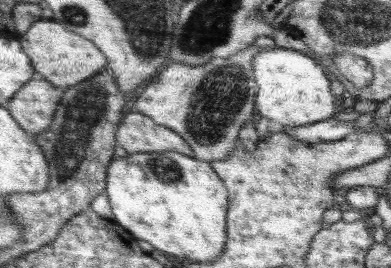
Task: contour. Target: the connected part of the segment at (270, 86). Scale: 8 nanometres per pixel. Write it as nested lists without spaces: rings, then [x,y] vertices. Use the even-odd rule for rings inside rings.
[[[278,46],[261,50],[253,58],[252,66],[259,88],[255,99],[258,118],[267,118],[284,128],[292,128],[327,120],[344,111],[342,102],[336,100],[330,91],[330,80],[322,71],[322,66],[303,52]]]

